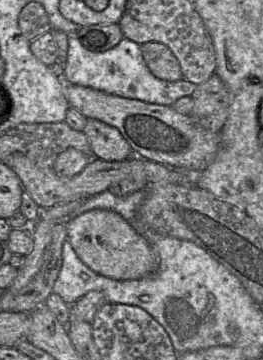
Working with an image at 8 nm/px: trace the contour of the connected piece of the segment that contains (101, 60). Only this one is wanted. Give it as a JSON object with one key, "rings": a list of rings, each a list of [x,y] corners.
{"rings":[[[67,33],[68,53],[62,80],[65,84],[90,87],[123,98],[172,106],[184,96],[191,96],[198,85],[182,78],[175,82],[155,77],[146,66],[140,45],[125,37],[113,48],[104,52],[92,52],[80,42],[77,33]]]}

